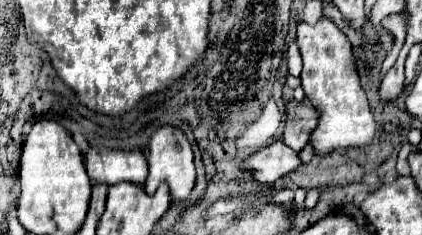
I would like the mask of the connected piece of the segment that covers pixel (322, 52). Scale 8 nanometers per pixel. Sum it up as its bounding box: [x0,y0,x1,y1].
[297,16,375,156]

